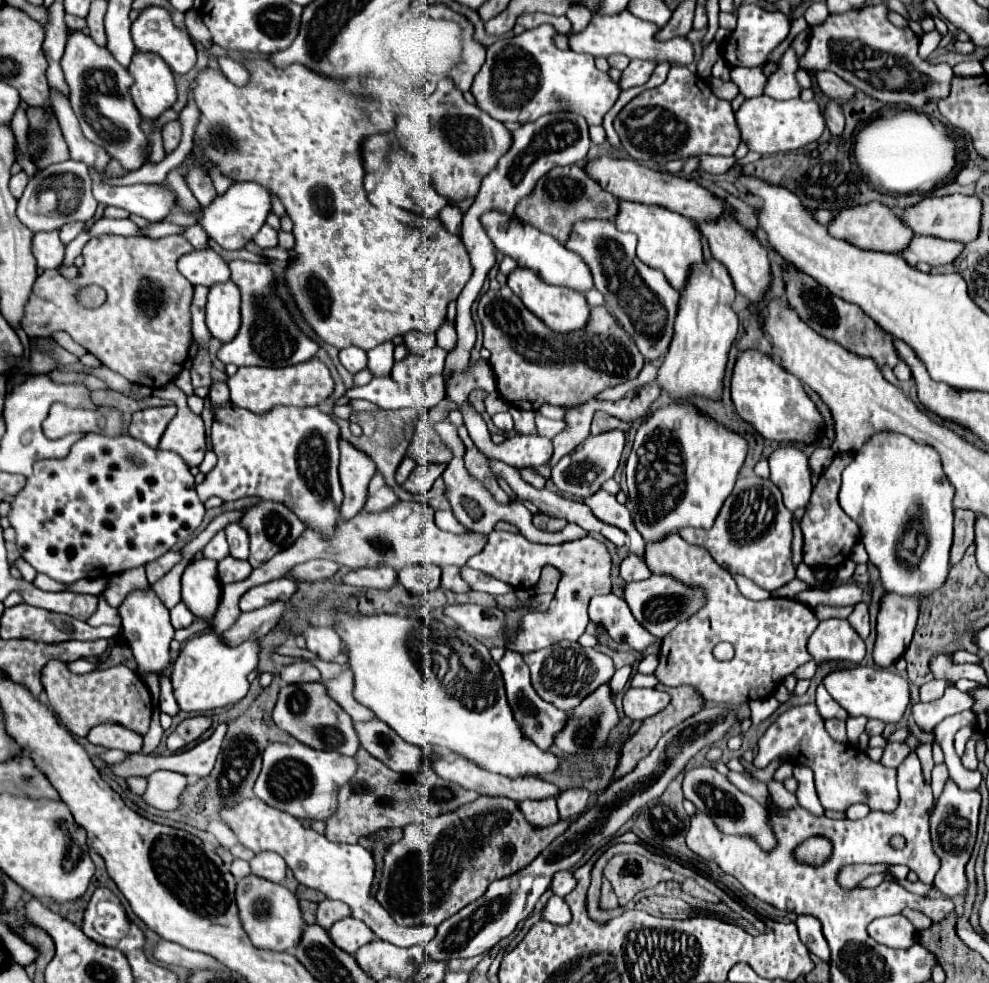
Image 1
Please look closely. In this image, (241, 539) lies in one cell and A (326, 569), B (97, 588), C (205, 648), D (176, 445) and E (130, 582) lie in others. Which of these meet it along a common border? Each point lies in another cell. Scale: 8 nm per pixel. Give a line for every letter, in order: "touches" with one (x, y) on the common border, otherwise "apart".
A: apart
B: apart
C: apart
D: apart
E: apart

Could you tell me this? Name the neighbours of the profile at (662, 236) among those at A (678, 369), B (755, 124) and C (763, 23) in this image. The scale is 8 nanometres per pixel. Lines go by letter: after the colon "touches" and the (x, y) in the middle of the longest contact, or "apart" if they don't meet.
A: touches (688, 272)
B: apart
C: apart

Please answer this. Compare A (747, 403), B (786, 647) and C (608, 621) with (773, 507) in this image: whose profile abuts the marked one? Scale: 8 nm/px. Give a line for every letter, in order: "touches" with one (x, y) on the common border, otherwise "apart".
A: apart
B: touches (704, 549)
C: apart

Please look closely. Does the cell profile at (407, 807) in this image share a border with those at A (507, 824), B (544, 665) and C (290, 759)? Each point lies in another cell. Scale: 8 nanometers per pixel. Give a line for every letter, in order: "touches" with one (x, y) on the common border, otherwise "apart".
A: touches (451, 811)
B: apart
C: touches (342, 786)

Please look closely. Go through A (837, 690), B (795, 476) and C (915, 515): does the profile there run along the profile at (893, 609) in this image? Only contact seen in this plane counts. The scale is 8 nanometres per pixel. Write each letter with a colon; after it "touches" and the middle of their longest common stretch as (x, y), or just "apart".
A: touches (882, 666)
B: apart
C: touches (902, 594)

